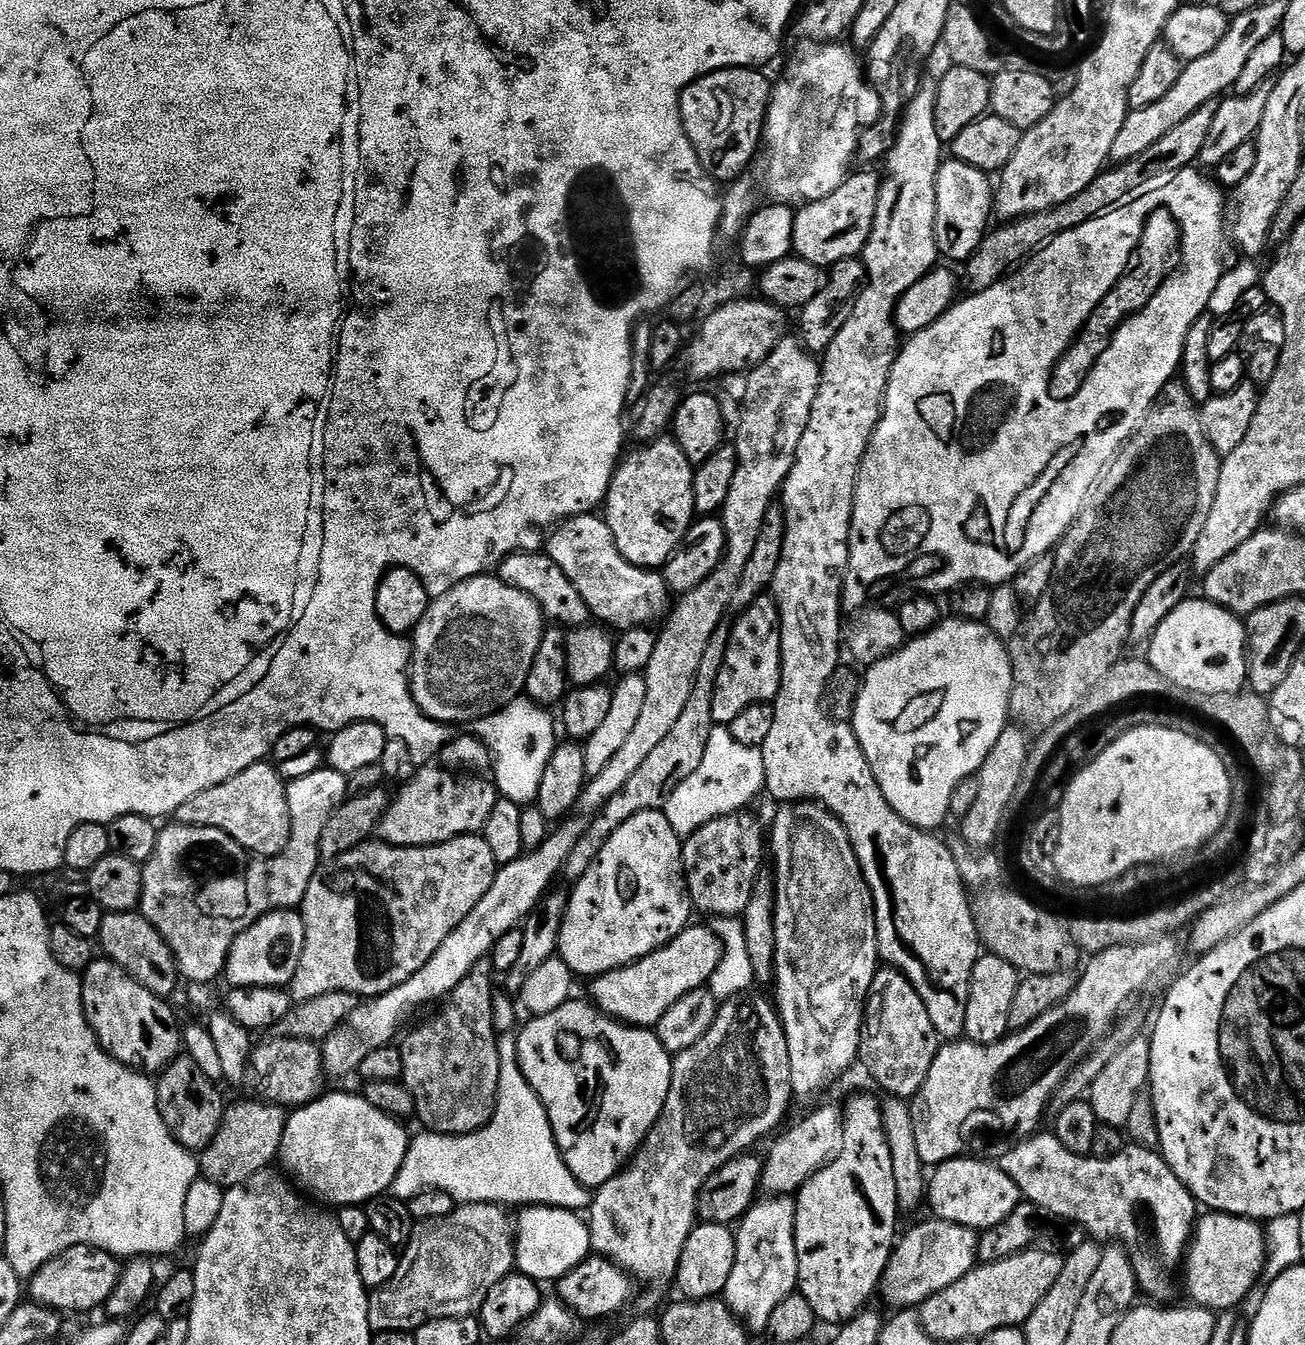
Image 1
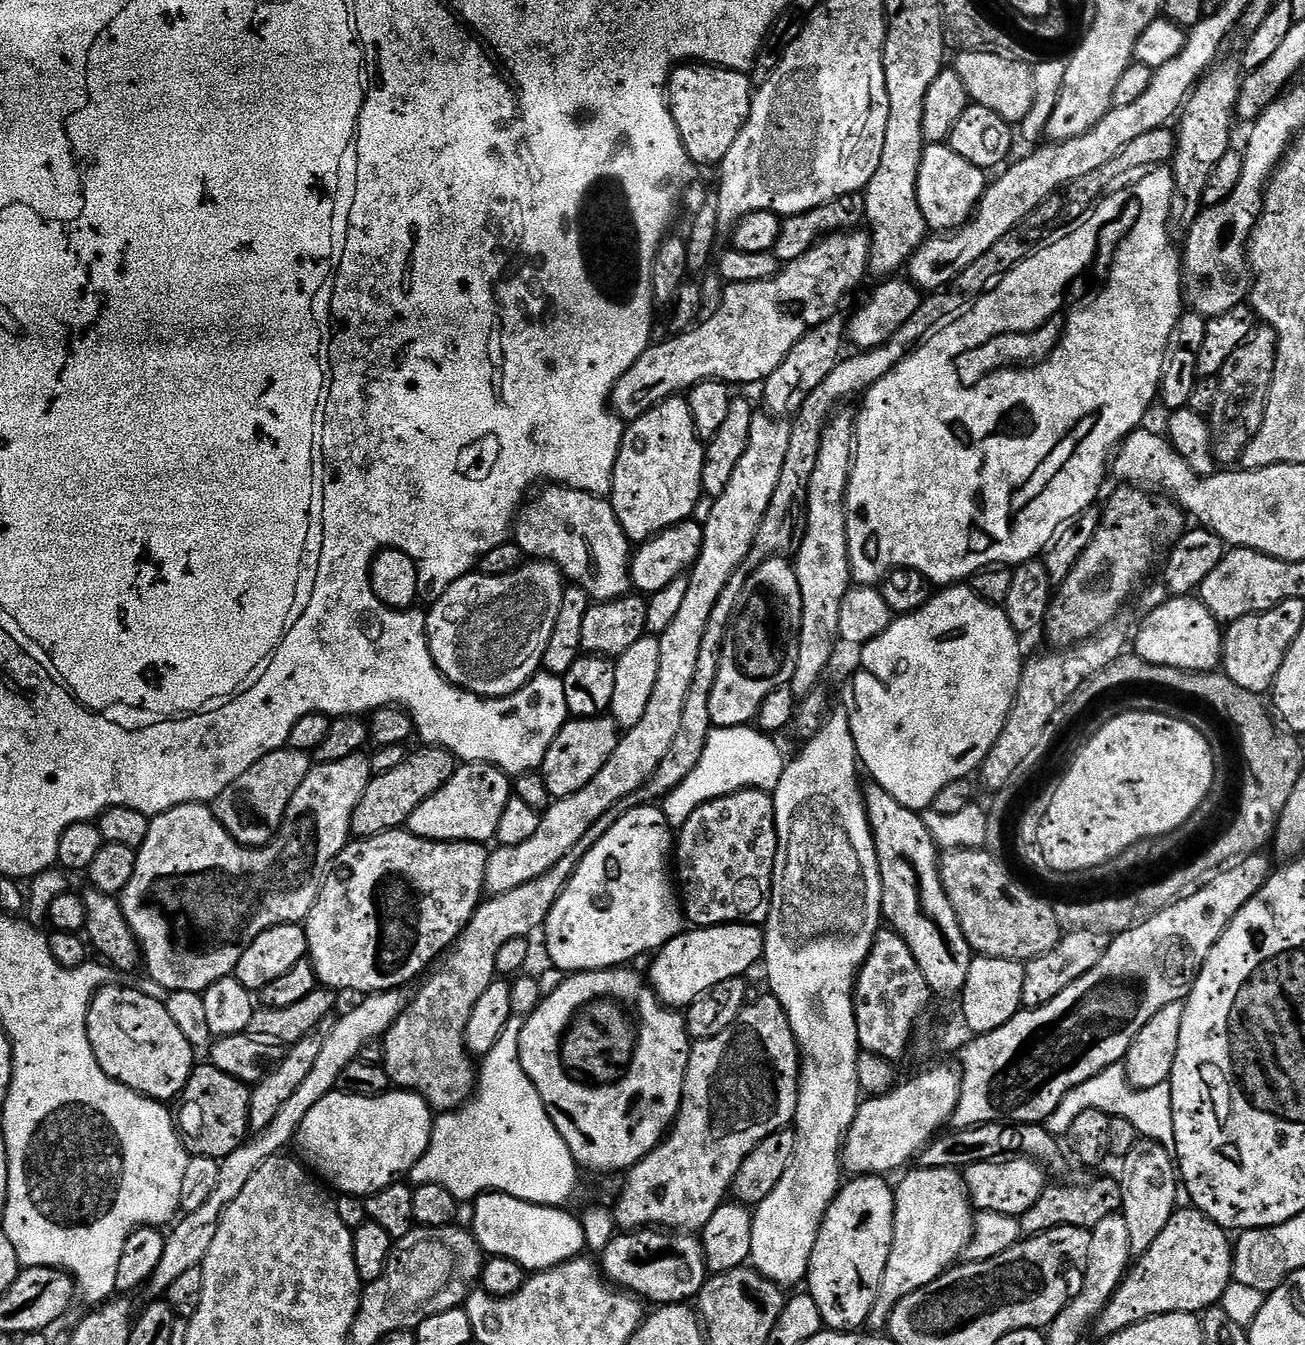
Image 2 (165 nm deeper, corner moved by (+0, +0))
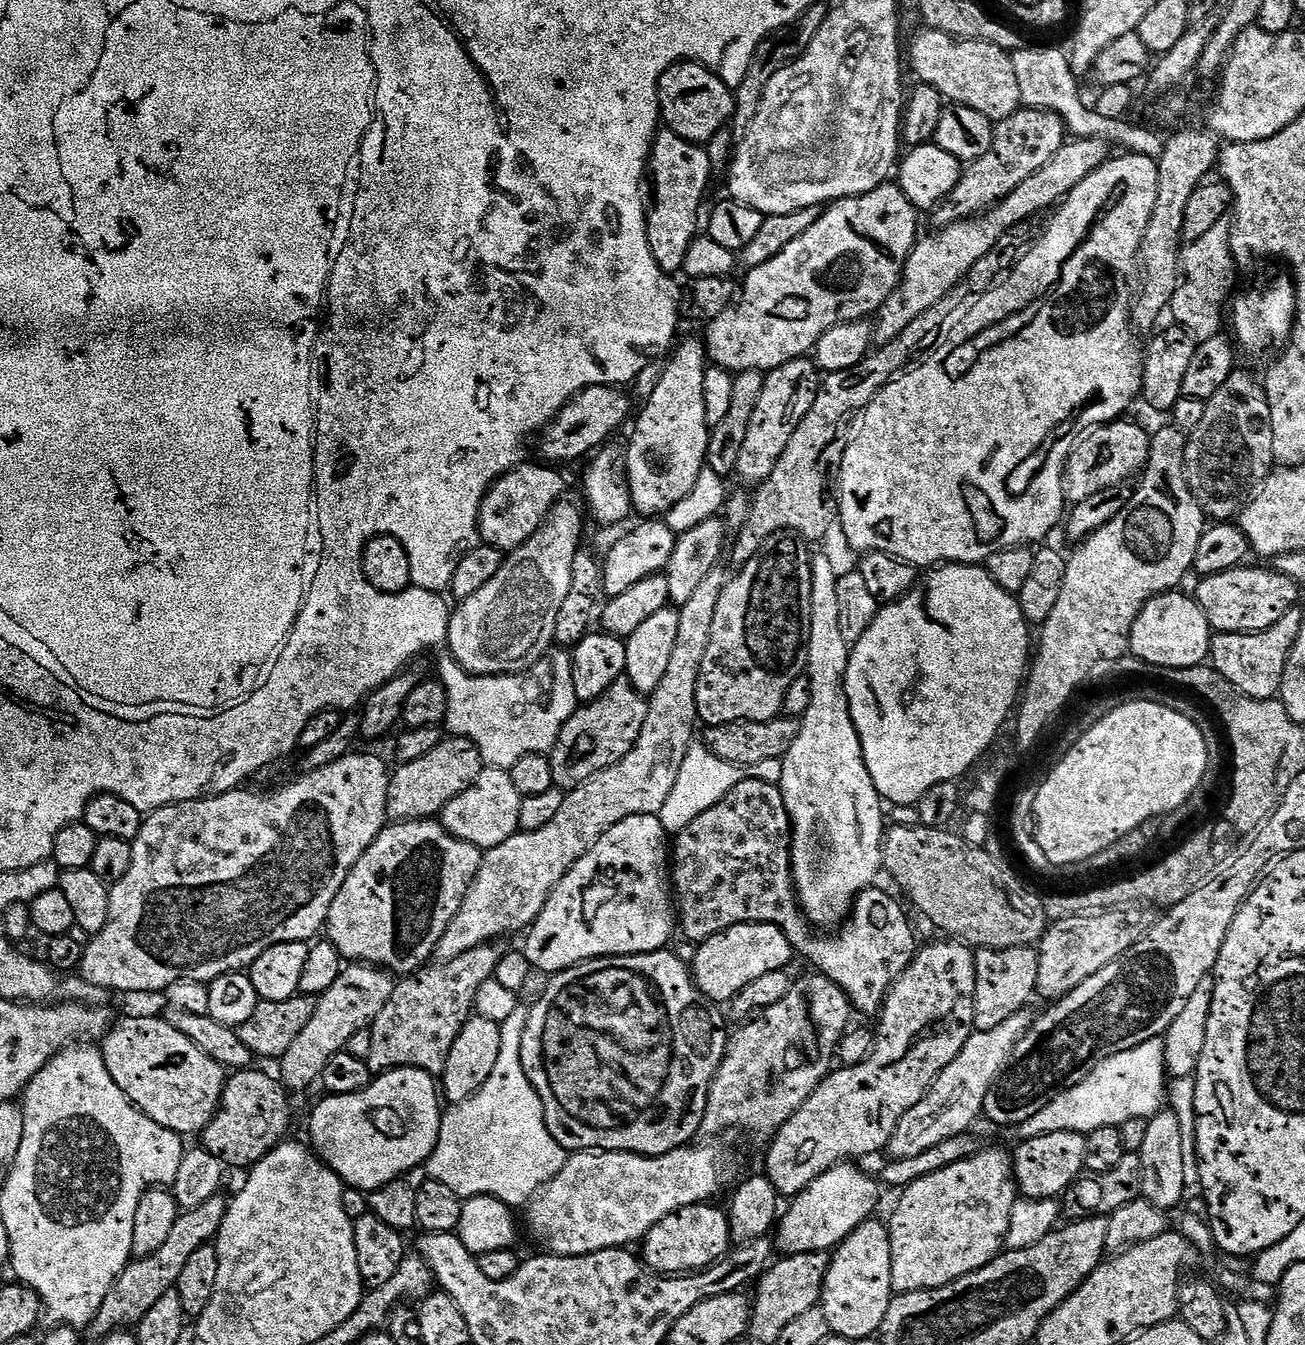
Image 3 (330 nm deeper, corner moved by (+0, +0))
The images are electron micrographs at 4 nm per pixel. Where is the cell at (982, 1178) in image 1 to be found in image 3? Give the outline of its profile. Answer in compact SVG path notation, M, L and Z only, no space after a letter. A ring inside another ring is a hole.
M1055 1132L1021 1140L1012 1156L1012 1174L1021 1197L1050 1200L1063 1197L1064 1191L1085 1171L1086 1142L1083 1132Z

